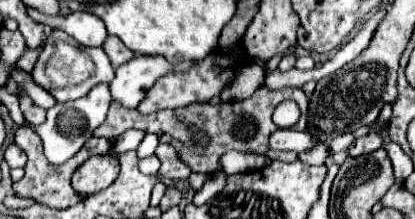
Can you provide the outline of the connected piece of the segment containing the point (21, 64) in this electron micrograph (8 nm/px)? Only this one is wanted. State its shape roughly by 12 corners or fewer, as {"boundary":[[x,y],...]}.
{"boundary":[[42,45],[26,49],[16,61],[20,71],[32,75]]}

